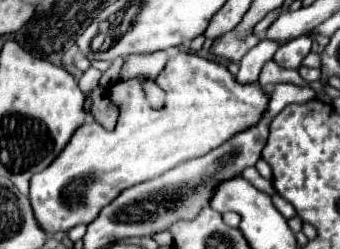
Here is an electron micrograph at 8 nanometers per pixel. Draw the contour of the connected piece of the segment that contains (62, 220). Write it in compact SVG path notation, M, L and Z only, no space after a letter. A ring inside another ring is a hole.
M184 51L168 61L162 73L154 77L154 83L166 93L166 103L162 109L152 109L144 91L126 91L124 81L110 85L110 101L118 107L116 127L108 131L96 119L82 123L52 165L30 179L30 201L34 215L46 233L70 231L74 225L92 223L100 209L116 199L116 195L120 195L124 189L154 179L178 163L202 157L226 143L230 137L258 125L270 103L270 95L258 83L238 83L224 65Z

